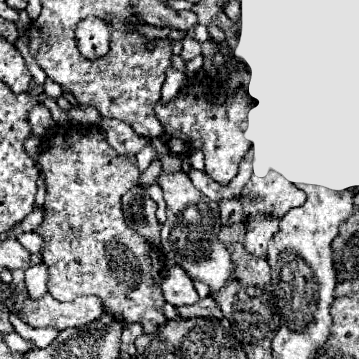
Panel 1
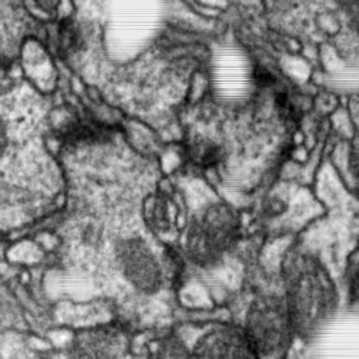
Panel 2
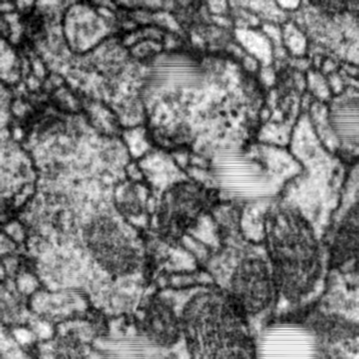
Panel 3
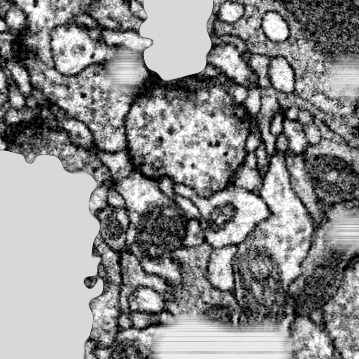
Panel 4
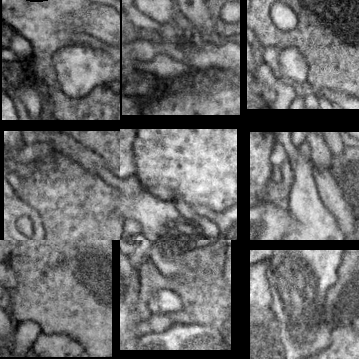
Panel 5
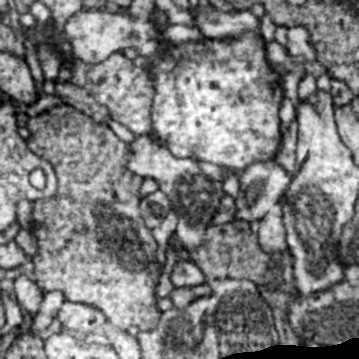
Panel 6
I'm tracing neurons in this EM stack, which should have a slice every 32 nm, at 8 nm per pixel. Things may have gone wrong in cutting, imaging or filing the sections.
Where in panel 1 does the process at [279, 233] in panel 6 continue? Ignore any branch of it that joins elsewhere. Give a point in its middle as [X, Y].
[259, 231]

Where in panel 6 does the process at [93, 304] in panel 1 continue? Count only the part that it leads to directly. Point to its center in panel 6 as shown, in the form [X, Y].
[81, 317]

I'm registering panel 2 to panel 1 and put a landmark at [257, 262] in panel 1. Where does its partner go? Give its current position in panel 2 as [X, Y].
[275, 272]

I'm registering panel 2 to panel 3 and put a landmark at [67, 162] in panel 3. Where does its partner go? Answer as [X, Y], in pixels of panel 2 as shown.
[99, 175]

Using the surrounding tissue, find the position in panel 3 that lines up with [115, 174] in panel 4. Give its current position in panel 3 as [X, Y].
[132, 150]

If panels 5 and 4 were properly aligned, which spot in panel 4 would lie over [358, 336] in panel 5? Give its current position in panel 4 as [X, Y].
[315, 331]

